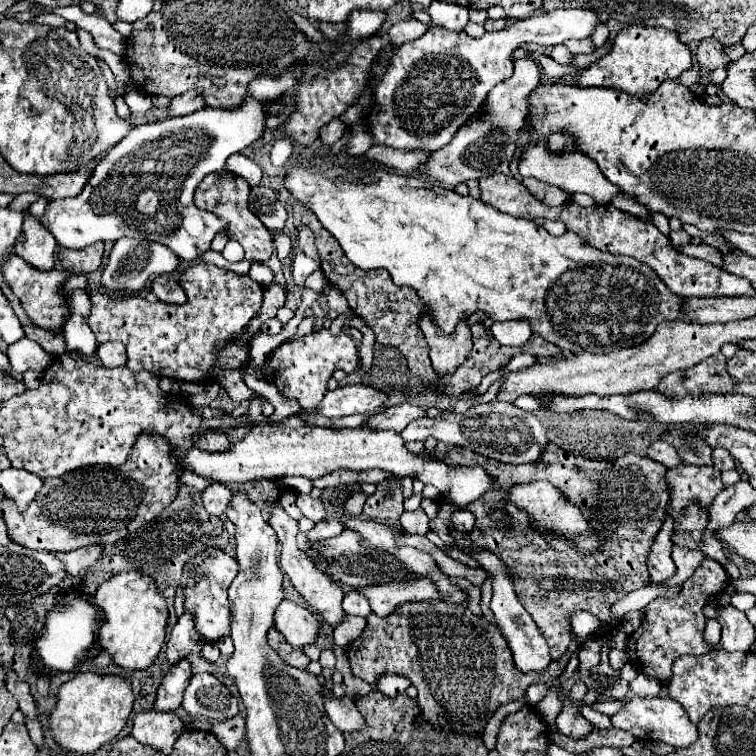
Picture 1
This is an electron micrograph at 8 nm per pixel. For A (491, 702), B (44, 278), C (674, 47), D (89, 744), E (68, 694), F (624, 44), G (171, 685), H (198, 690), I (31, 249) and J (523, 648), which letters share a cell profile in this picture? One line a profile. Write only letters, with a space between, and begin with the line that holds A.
A
B
C F
D E
G
H
I
J

